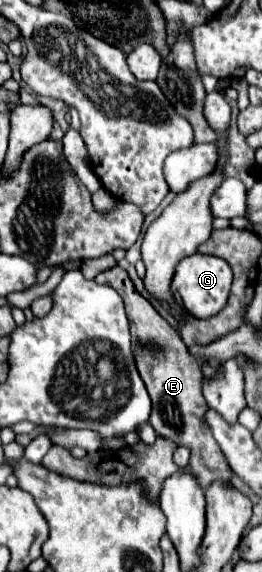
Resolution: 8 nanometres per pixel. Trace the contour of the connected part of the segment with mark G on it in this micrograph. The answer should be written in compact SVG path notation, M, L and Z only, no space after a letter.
M196 252L192 256L186 256L176 266L176 272L174 272L174 278L172 278L172 292L174 292L174 298L176 298L178 304L182 300L182 308L188 316L210 318L226 306L230 284L232 284L232 270L222 258Z

